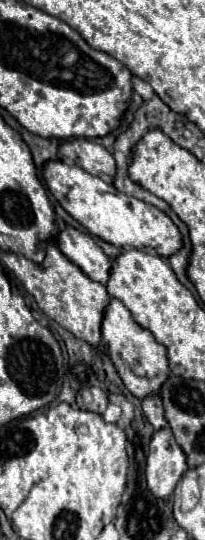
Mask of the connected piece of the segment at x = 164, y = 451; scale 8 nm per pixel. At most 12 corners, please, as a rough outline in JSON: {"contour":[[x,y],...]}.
{"contour":[[169,426],[155,430],[147,486],[169,498],[187,470]]}

